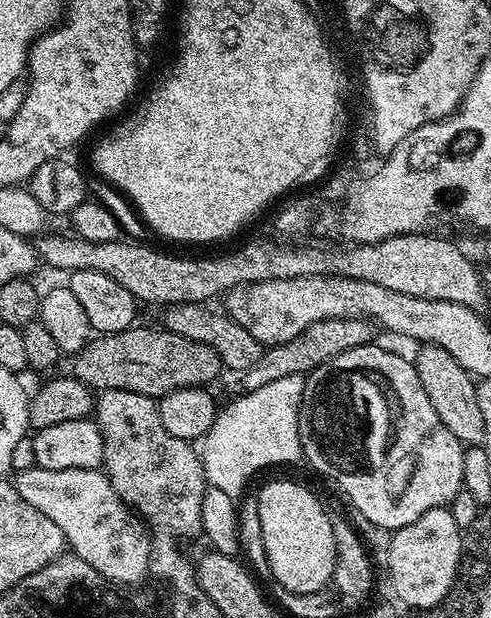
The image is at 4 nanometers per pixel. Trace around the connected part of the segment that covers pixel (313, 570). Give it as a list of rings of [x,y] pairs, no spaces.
[[[274,480],[271,484],[266,484],[262,489],[256,492],[258,497],[258,505],[260,506],[260,526],[264,526],[264,550],[268,554],[268,562],[270,563],[270,576],[275,580],[278,588],[283,588],[289,592],[294,592],[300,596],[310,596],[314,592],[322,592],[328,578],[331,578],[334,562],[336,558],[336,538],[332,538],[332,524],[329,522],[330,512],[322,509],[322,504],[302,485],[297,484],[294,480]]]

